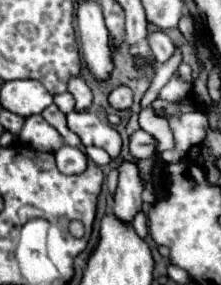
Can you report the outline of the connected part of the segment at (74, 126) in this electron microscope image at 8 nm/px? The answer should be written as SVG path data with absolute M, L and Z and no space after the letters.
M88 111L68 113L66 123L70 131L74 131L86 147L88 145L102 147L112 157L112 161L120 161L118 157L120 157L122 139L114 127L110 127L108 123L102 123L94 113L88 113Z

